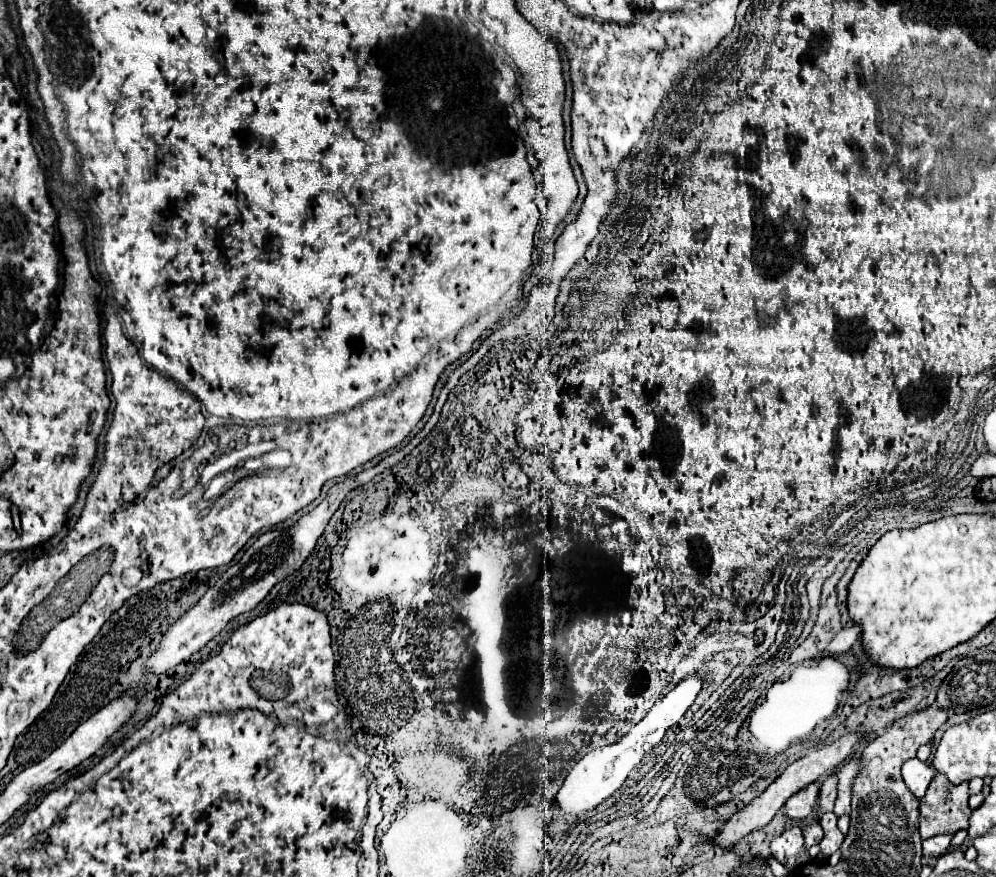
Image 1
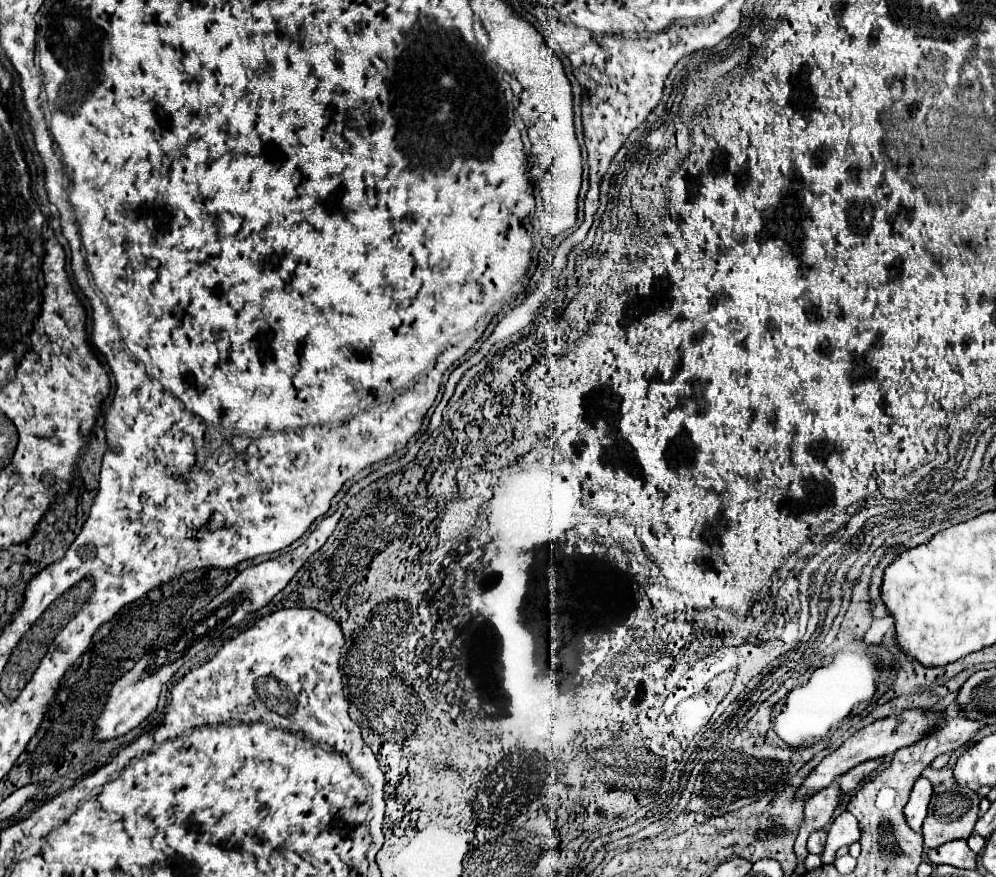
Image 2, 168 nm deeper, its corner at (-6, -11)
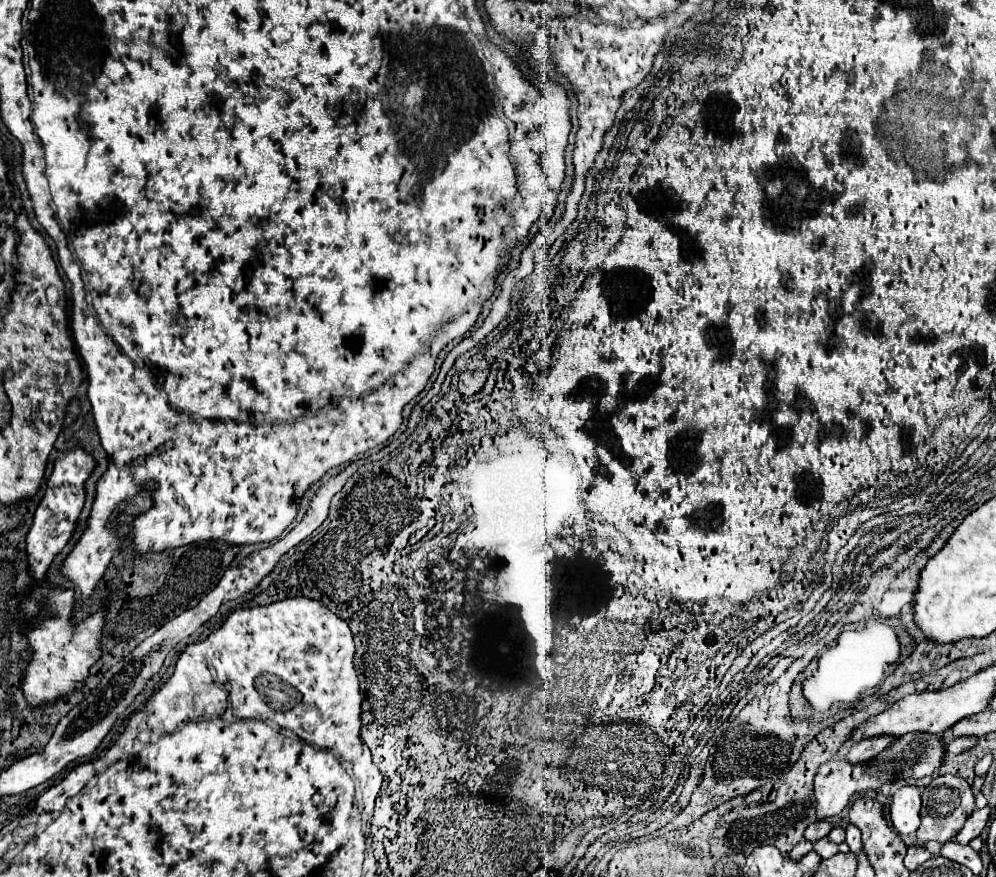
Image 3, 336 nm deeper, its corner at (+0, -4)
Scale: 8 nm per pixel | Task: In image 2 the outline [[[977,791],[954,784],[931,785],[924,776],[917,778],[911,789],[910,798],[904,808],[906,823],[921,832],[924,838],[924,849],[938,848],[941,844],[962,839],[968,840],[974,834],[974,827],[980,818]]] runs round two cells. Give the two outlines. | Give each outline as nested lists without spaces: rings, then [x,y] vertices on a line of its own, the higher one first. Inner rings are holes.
[[[921,775],[915,780],[910,798],[904,808],[906,823],[917,832],[920,832],[925,817],[927,817],[933,787],[934,785],[931,785],[931,782]]]
[[[954,784],[934,785],[927,817],[921,827],[921,835],[924,838],[924,849],[938,848],[941,844],[962,839],[968,840],[974,834],[974,827],[980,818],[979,799],[977,791]]]

